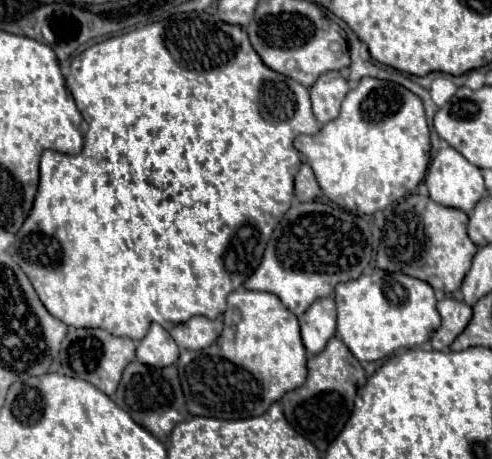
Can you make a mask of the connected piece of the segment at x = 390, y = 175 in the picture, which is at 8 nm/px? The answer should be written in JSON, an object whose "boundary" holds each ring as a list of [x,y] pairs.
{"boundary":[[[369,76],[363,78],[359,86],[345,96],[341,112],[335,120],[327,122],[313,136],[297,136],[293,146],[313,168],[323,194],[331,202],[341,208],[347,208],[353,214],[373,214],[377,210],[385,210],[391,202],[415,190],[427,172],[431,152],[429,126],[425,120],[421,98],[395,82]]]}

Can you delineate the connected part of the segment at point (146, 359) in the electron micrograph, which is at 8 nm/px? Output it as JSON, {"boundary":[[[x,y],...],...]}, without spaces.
{"boundary":[[[151,324],[147,336],[137,344],[137,360],[147,366],[163,368],[179,358],[179,346],[159,324]]]}

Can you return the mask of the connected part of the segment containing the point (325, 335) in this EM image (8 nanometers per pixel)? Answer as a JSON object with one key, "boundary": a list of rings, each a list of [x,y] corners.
{"boundary":[[[319,298],[315,300],[307,312],[299,318],[301,338],[309,354],[319,354],[327,340],[335,334],[335,300],[333,298]]]}

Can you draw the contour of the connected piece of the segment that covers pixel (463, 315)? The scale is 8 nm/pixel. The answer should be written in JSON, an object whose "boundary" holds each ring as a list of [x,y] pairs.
{"boundary":[[[443,298],[437,302],[437,310],[441,314],[441,328],[431,336],[433,350],[447,350],[449,344],[463,332],[463,328],[471,320],[471,306],[463,304],[455,298]]]}

